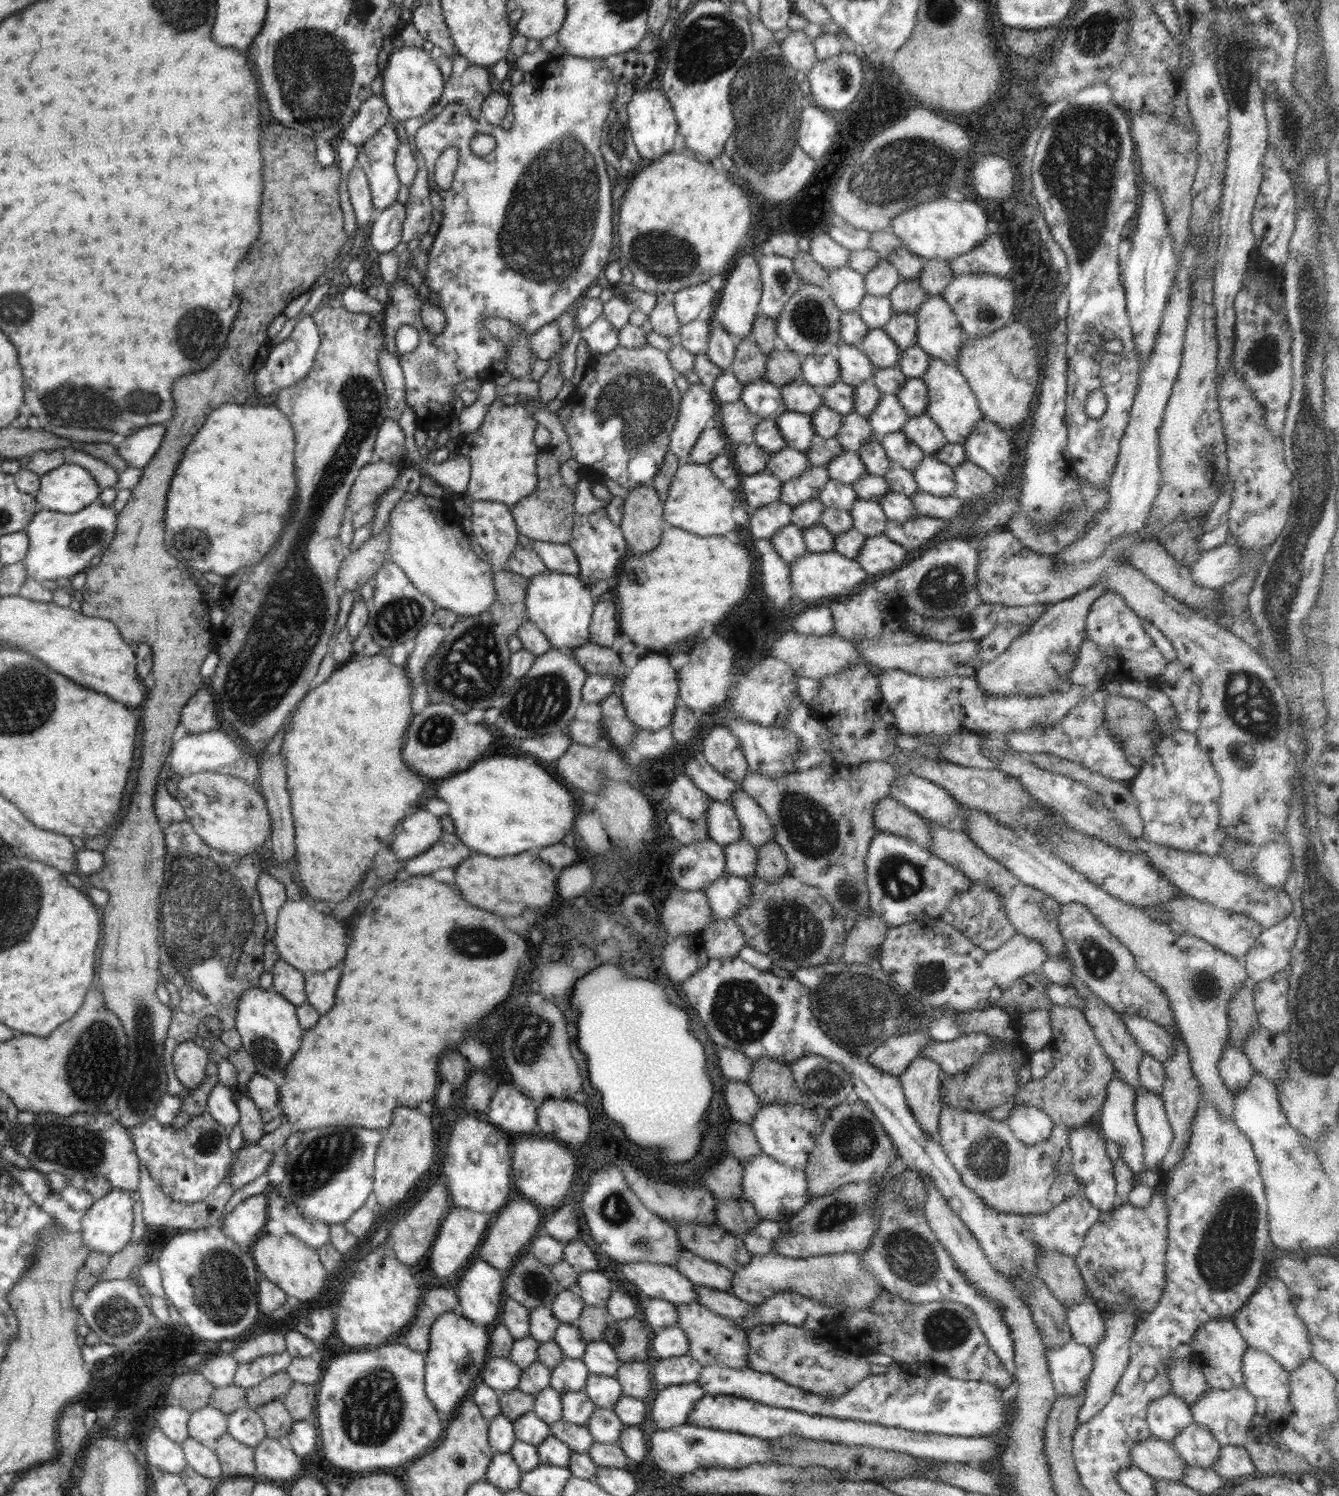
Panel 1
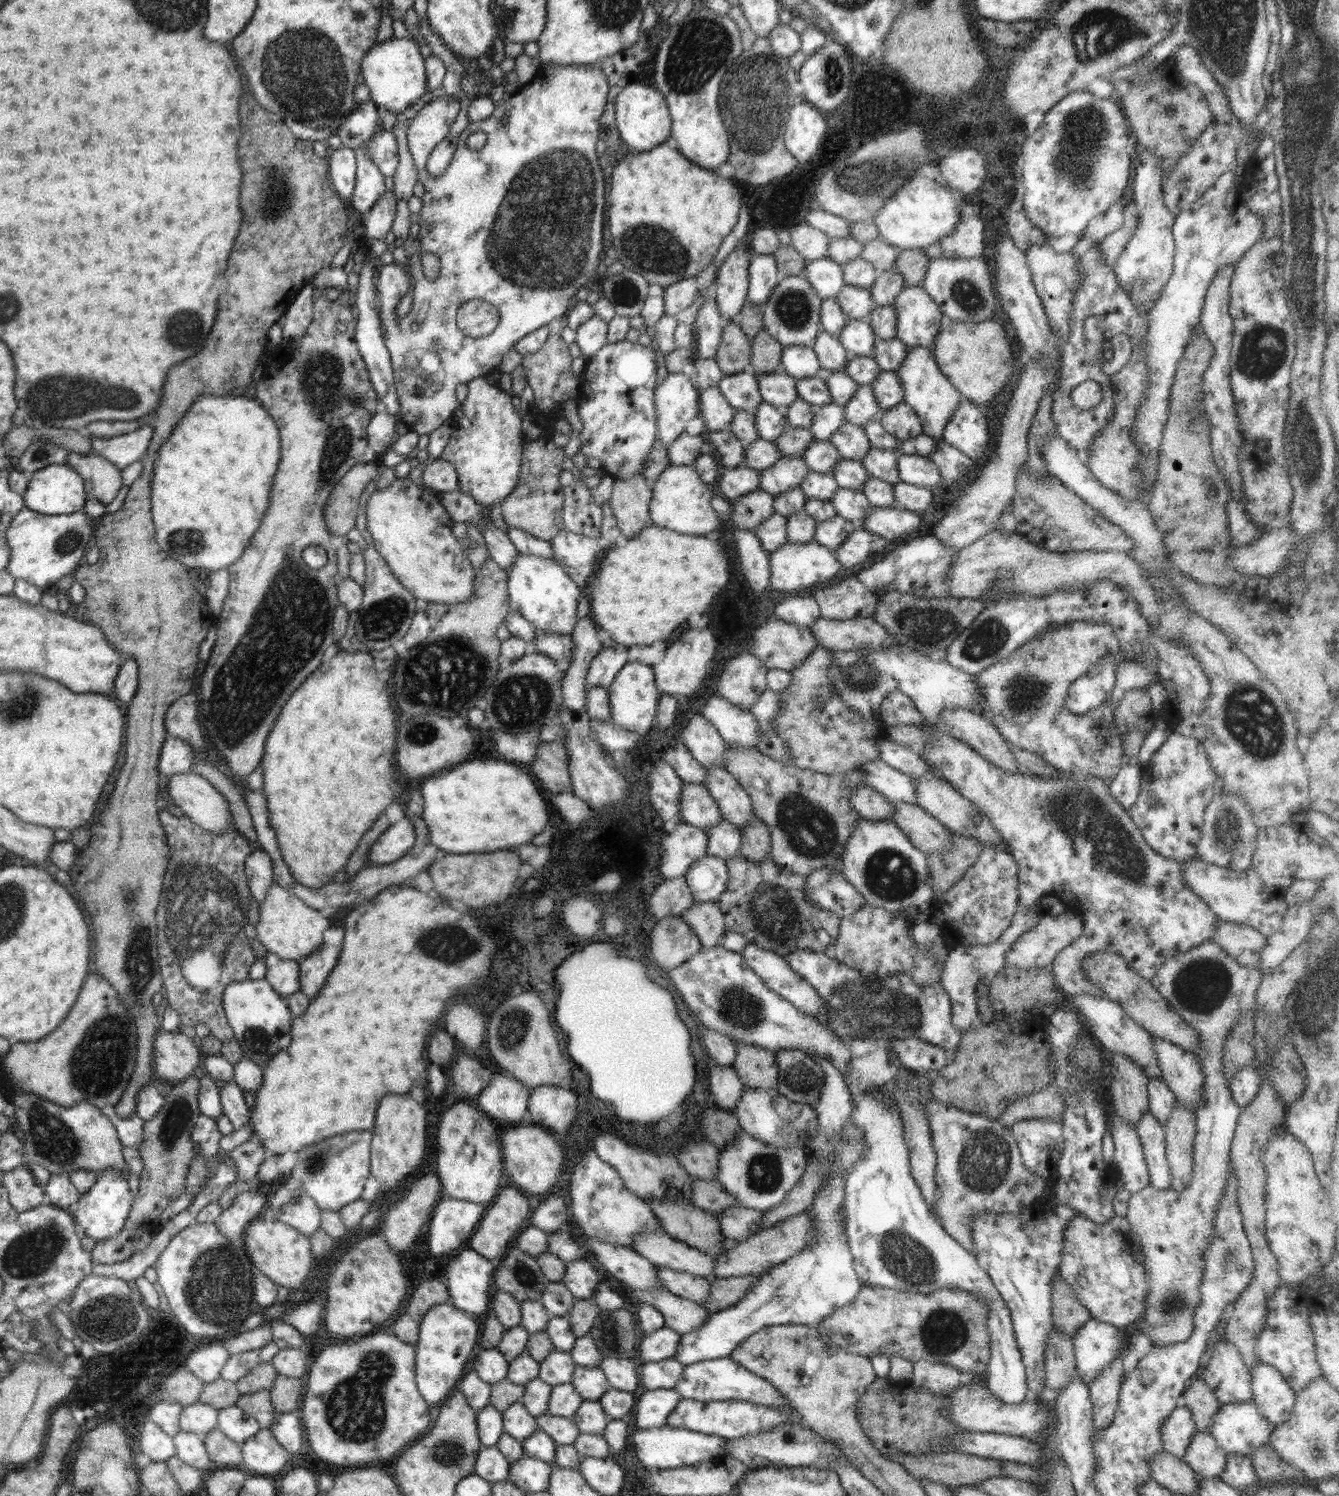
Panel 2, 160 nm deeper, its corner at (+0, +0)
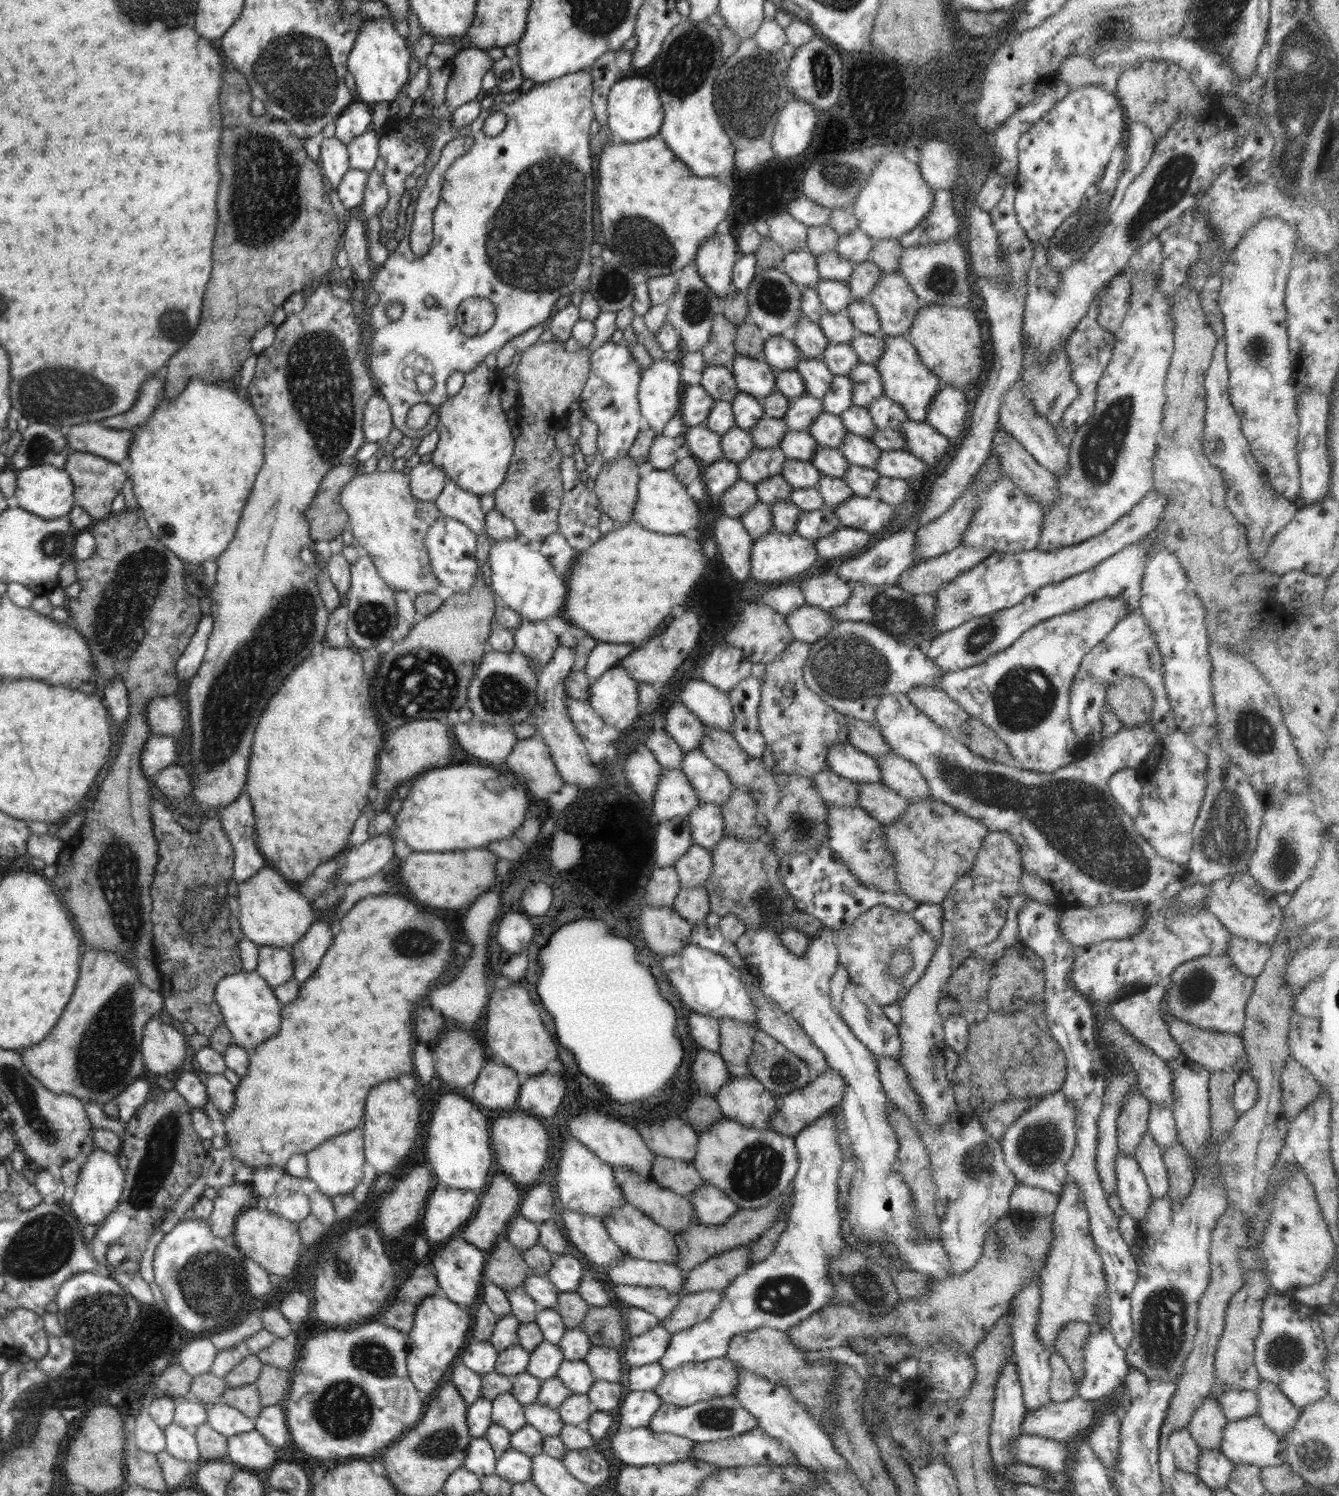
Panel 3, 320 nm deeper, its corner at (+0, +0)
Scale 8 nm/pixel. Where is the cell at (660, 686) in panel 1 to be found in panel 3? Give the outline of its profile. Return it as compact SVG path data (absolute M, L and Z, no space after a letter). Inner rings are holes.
M616 666L608 668L589 684L587 702L590 707L606 724L621 732L643 717L637 709L640 706L640 682L636 682L629 674Z

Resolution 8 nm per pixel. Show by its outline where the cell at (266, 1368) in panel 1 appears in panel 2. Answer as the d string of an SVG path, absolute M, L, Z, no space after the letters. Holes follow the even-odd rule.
M272 1341L266 1344L266 1346L262 1346L262 1348L257 1348L256 1350L231 1354L226 1364L222 1367L220 1376L224 1380L238 1382L240 1378L246 1376L248 1371L257 1364L270 1363L278 1351L278 1345Z

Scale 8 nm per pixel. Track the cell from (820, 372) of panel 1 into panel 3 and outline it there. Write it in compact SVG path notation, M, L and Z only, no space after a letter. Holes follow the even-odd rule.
M769 335L763 344L762 358L778 371L794 371L800 360L800 353L788 335Z

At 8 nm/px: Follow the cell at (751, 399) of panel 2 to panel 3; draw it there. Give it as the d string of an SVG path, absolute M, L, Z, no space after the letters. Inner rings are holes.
M709 365L708 368L704 368L699 384L715 400L731 402L740 393L734 375L721 365Z

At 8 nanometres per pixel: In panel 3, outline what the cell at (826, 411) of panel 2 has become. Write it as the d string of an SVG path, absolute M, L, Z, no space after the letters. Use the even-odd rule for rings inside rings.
M806 393L799 397L789 397L789 407L782 419L789 430L807 430L822 411L825 411L822 399Z

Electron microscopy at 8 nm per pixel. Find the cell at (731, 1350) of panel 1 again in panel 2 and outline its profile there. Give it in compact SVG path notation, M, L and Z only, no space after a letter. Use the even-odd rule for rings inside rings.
M666 1289L633 1290L640 1303L657 1308L663 1315L665 1326L681 1335L693 1331L709 1319L709 1312L697 1302L676 1296Z

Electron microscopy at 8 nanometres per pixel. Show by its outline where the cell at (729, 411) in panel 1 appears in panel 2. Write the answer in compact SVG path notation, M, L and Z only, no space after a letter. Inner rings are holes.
M718 387L699 390L699 408L699 416L708 431L726 430L736 412Z

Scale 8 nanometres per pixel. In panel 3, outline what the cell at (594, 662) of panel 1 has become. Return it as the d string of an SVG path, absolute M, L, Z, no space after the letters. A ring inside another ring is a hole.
M522 620L512 632L516 643L515 651L543 666L552 660L554 652L560 648L560 638L548 629L546 621Z

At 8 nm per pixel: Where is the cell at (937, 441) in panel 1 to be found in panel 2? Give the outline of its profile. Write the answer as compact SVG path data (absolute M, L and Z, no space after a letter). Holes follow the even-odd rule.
M904 402L886 409L880 421L886 432L893 434L900 441L913 439L923 433L918 415Z

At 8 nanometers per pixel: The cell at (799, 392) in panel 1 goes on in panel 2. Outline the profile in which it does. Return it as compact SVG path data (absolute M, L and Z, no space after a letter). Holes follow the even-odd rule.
M783 371L756 374L763 400L777 408L787 406L798 398L795 382L797 379Z

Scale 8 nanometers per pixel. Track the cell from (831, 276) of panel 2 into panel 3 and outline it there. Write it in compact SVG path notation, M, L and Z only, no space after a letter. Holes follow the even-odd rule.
M808 250L787 252L778 269L798 284L802 291L804 288L817 289L821 278L816 268L815 258L816 256Z

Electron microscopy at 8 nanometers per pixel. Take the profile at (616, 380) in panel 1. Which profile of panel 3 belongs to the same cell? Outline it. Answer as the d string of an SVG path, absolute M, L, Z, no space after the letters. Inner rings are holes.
M604 343L591 353L591 372L578 400L582 412L598 426L598 450L606 461L628 454L644 426L638 402L642 366L633 359L626 343Z

